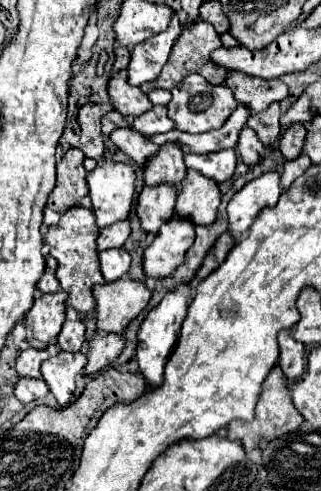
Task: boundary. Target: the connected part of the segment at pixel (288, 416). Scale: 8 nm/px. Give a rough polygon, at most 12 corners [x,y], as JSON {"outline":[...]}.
{"outline":[[285,375],[263,381],[255,419],[231,421],[227,439],[247,449],[303,423]]}

